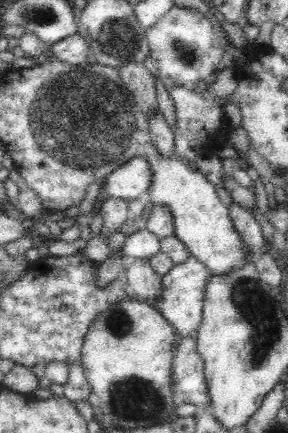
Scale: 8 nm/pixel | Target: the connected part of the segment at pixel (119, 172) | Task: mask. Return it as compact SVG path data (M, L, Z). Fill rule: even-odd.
M134 156L109 173L101 182L106 193L103 197L133 200L144 198L152 183L152 170L148 160Z

